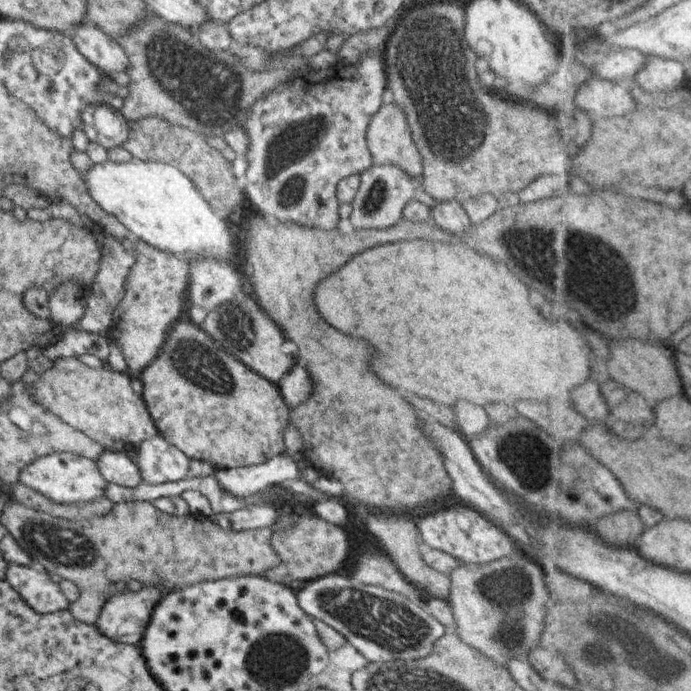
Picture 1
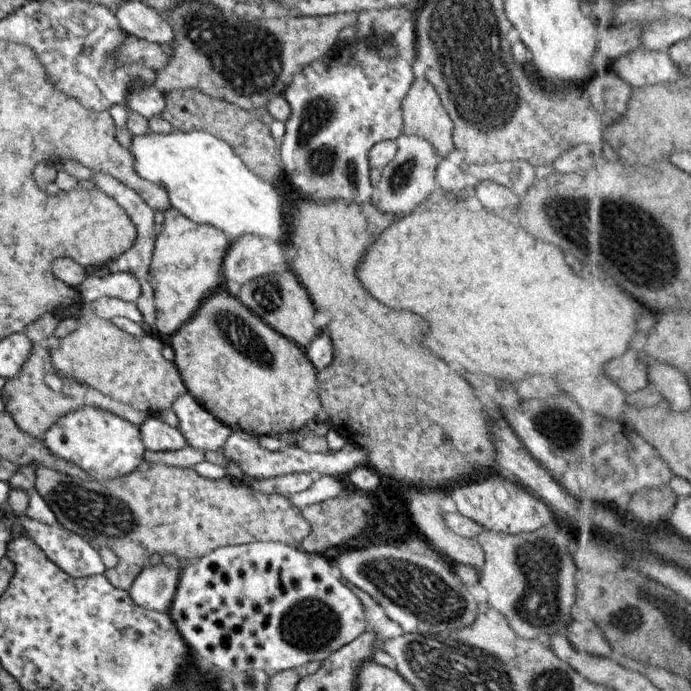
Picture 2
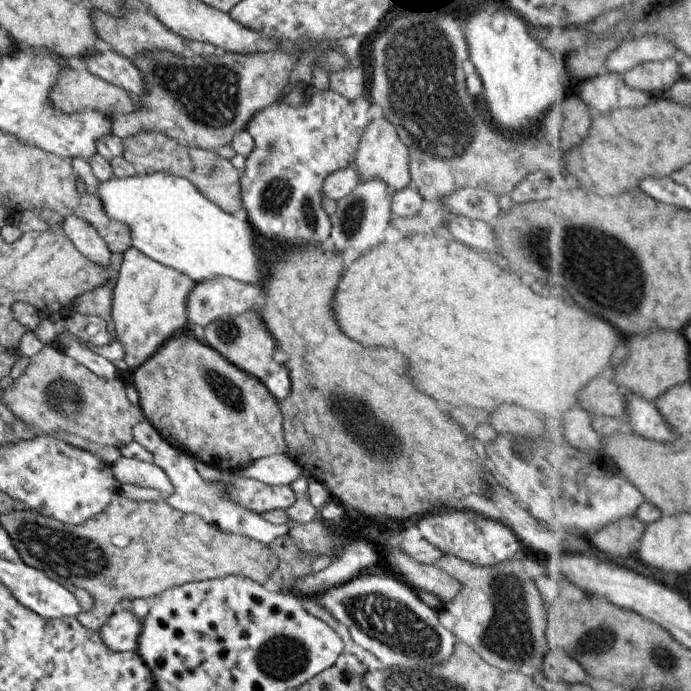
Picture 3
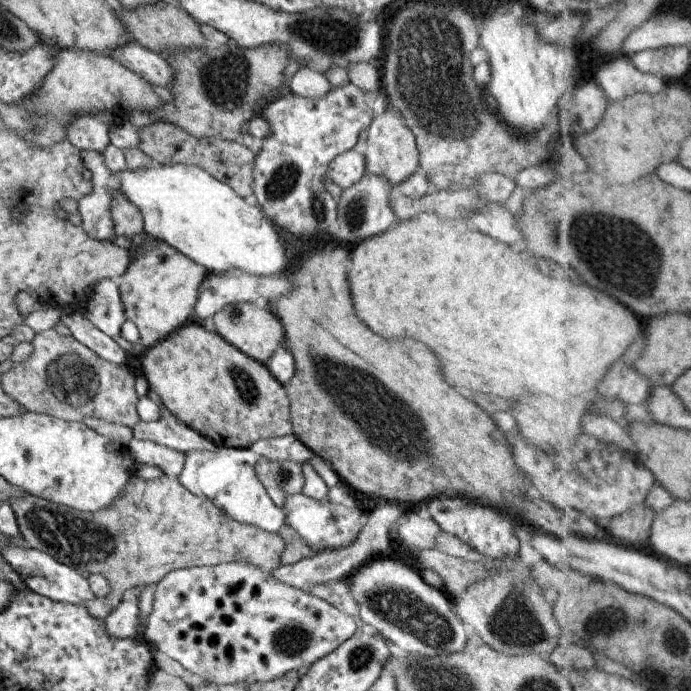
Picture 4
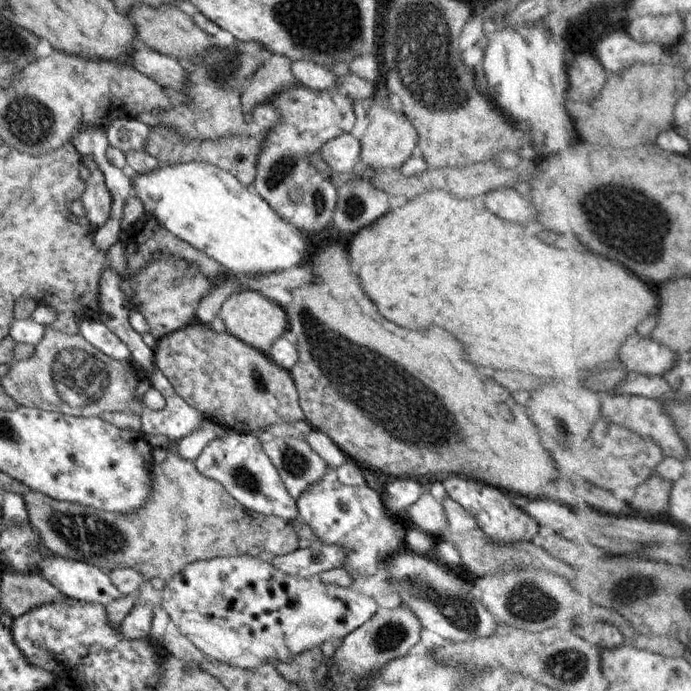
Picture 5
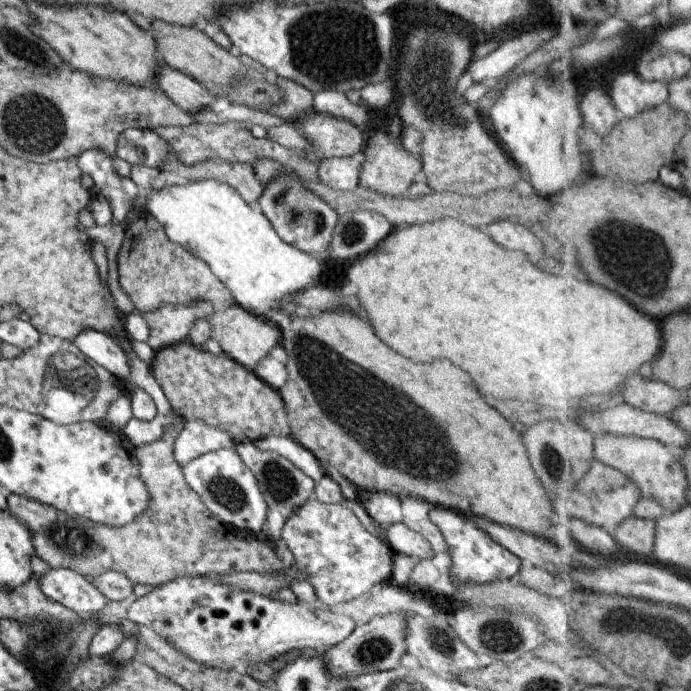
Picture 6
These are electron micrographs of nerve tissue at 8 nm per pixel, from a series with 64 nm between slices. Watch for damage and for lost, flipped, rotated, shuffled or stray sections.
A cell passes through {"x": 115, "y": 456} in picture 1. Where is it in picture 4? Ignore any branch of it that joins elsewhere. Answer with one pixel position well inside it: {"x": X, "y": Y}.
{"x": 169, "y": 462}

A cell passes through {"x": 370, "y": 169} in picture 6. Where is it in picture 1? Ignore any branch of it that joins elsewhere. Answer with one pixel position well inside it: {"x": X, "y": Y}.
{"x": 390, "y": 142}

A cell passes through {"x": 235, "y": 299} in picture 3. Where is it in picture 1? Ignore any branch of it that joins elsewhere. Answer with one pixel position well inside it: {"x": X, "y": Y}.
{"x": 210, "y": 283}

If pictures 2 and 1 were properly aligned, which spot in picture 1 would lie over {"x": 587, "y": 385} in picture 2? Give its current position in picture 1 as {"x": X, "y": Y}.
{"x": 553, "y": 419}

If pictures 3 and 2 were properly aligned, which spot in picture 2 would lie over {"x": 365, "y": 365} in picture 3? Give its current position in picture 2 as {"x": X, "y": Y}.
{"x": 401, "y": 336}

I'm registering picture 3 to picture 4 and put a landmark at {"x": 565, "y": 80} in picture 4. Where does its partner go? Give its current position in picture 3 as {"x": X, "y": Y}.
{"x": 556, "y": 98}

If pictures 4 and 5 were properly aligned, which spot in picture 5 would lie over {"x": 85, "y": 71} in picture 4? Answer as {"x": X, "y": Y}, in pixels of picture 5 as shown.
{"x": 78, "y": 66}

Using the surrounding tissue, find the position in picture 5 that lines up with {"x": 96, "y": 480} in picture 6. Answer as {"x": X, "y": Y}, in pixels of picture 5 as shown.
{"x": 110, "y": 474}

